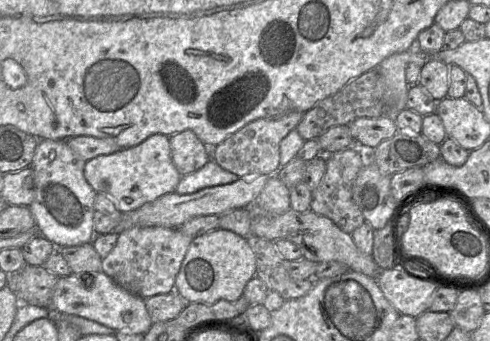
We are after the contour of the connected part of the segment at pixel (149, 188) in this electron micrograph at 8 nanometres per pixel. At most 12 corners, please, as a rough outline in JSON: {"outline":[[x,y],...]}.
{"outline":[[170,138],[86,162],[84,176],[122,213],[174,192]]}

